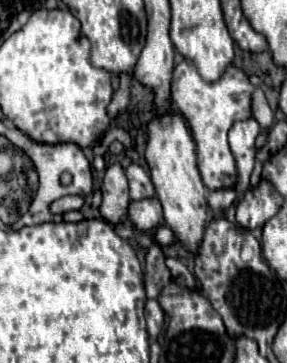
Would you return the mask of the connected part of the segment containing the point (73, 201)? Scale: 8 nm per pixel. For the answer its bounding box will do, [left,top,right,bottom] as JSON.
[50,196,84,214]

